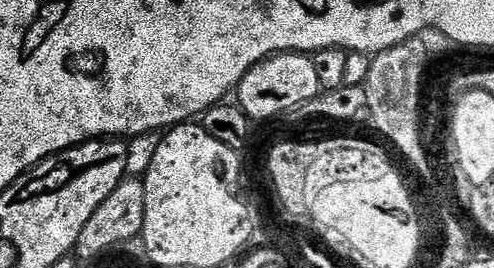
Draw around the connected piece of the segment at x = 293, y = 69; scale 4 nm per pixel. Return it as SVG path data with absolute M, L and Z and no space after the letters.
M291 52L289 54L274 54L271 58L257 62L238 81L236 102L246 117L257 123L257 121L264 121L265 118L274 118L277 114L282 116L289 111L294 111L298 106L312 101L322 92L322 85L316 76L316 64L313 57L308 54Z

